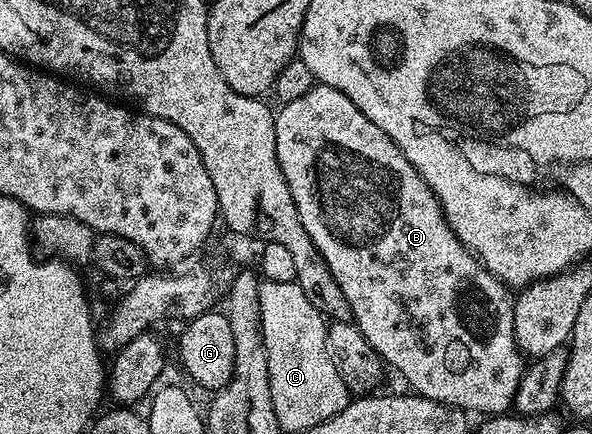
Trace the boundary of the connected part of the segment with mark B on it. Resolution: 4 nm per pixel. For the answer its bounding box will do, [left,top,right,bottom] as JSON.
[274,84,524,417]

